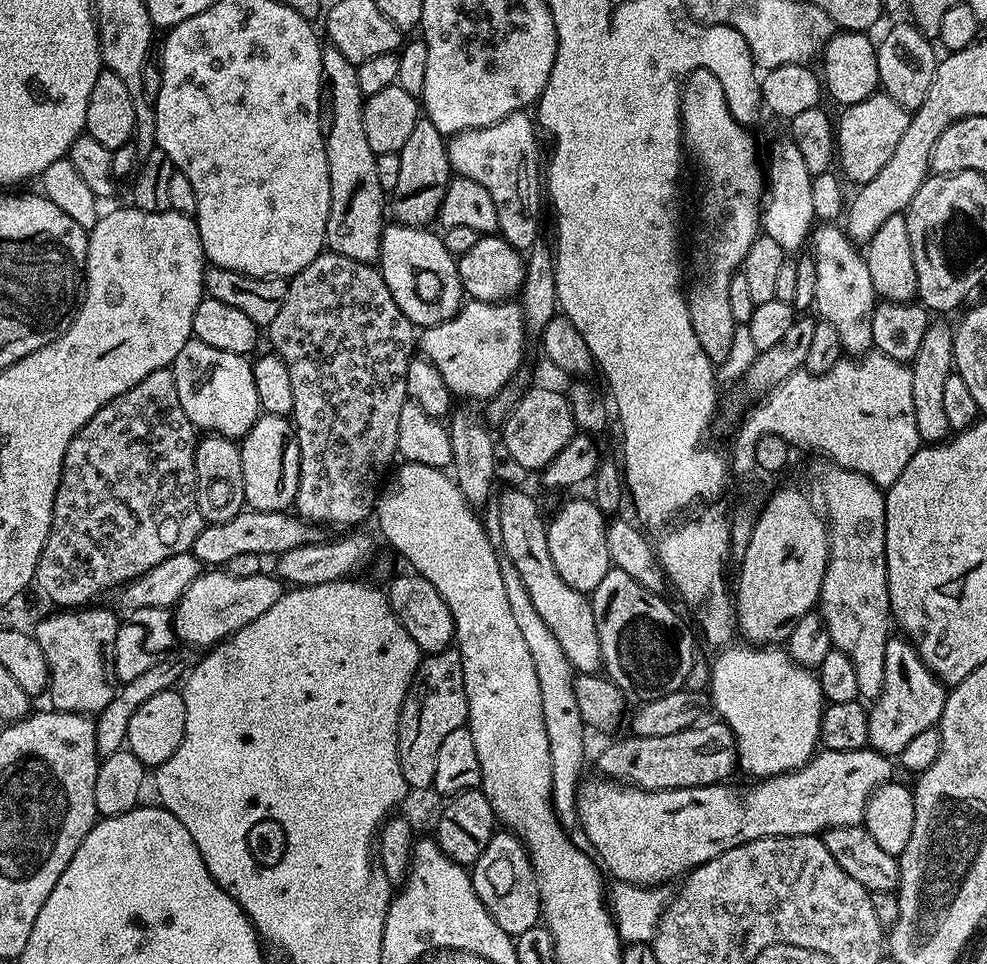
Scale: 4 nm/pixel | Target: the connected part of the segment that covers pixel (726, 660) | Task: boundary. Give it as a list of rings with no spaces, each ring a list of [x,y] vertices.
[[[739,642],[732,644],[729,648],[724,648],[712,660],[712,692],[710,691],[710,704],[716,707],[716,712],[721,721],[728,725],[729,730],[734,734],[736,739],[736,758],[738,761],[739,771],[745,772],[748,778],[763,778],[765,776],[778,776],[783,772],[792,772],[795,768],[800,768],[807,764],[818,751],[820,744],[820,723],[822,714],[826,707],[826,701],[822,694],[820,677],[813,669],[804,668],[798,662],[794,662],[788,657],[787,651],[780,646],[753,646],[748,642]]]

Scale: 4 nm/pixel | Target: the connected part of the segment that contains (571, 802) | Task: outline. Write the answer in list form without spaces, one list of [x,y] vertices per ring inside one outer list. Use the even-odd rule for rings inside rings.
[[[505,559],[500,569],[502,582],[506,586],[506,599],[510,602],[514,619],[518,621],[518,630],[522,630],[522,638],[526,638],[530,658],[534,658],[534,670],[538,670],[538,686],[542,690],[542,718],[546,722],[546,738],[550,742],[552,799],[556,803],[556,816],[565,830],[572,830],[578,824],[576,792],[585,775],[583,772],[586,725],[582,718],[582,710],[578,710],[577,673],[562,650],[562,646],[558,644],[558,638],[554,638],[550,626],[546,626],[546,622],[538,616],[534,602],[530,602],[530,594],[526,594],[526,586],[522,586],[522,578],[518,578],[518,570],[514,570],[514,562]]]

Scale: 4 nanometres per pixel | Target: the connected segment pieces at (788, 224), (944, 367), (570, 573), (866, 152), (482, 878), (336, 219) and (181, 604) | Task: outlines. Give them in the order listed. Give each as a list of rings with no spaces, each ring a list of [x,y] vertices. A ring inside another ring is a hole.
[[[790,138],[780,140],[772,148],[772,157],[766,160],[766,191],[762,201],[762,232],[774,238],[785,253],[796,254],[800,247],[809,243],[814,225],[817,223],[810,186],[812,173],[806,170],[798,146]]]
[[[936,318],[929,323],[928,329],[922,337],[922,346],[918,346],[918,354],[910,361],[912,369],[912,377],[910,378],[910,387],[912,397],[914,398],[914,422],[918,426],[918,434],[921,441],[925,445],[943,442],[949,439],[950,433],[953,431],[950,422],[946,418],[944,387],[946,387],[946,378],[950,378],[954,374],[954,365],[952,362],[952,347],[954,346],[954,328],[950,323],[947,324],[947,319]]]
[[[568,500],[547,521],[550,558],[554,558],[554,570],[562,574],[566,586],[590,594],[606,578],[610,567],[606,546],[606,516],[591,500]]]
[[[877,90],[870,98],[862,98],[862,102],[847,105],[838,116],[835,125],[836,146],[838,149],[838,166],[844,170],[843,175],[859,186],[870,182],[886,162],[890,162],[890,154],[894,154],[902,133],[906,131],[909,109],[898,106],[894,98],[890,98],[883,90]]]
[[[507,830],[493,832],[486,850],[471,865],[470,875],[478,898],[482,898],[482,906],[486,906],[490,918],[502,926],[507,936],[521,936],[541,923],[540,891],[532,857],[524,849],[520,837]]]
[[[331,46],[321,47],[322,74],[326,81],[326,108],[332,111],[332,121],[326,124],[324,149],[330,170],[330,214],[326,218],[326,244],[331,251],[342,254],[346,258],[354,258],[354,262],[375,265],[380,259],[380,239],[384,234],[386,223],[386,193],[378,182],[375,152],[370,150],[370,142],[366,142],[366,130],[362,127],[362,114],[366,97],[358,86],[357,65],[342,54],[342,50]]]
[[[227,570],[201,571],[190,586],[180,595],[180,601],[174,605],[172,627],[176,639],[182,645],[193,644],[199,650],[207,650],[228,639],[242,626],[262,618],[274,602],[282,595],[282,584],[275,575],[261,574],[250,578],[238,578]]]

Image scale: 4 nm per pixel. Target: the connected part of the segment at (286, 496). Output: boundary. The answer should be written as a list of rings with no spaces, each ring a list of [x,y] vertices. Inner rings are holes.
[[[261,414],[254,426],[239,441],[242,458],[242,482],[244,483],[244,503],[253,512],[283,512],[291,509],[296,503],[298,494],[298,474],[300,459],[298,458],[298,438],[295,427],[286,416],[270,416]]]

